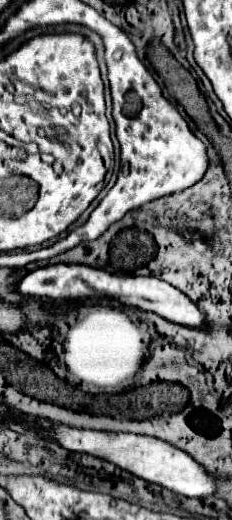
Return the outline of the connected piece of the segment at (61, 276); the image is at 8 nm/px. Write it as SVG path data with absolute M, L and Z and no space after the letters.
M48 265L48 267L40 267L34 269L32 273L28 273L24 279L18 281L16 291L24 297L34 297L34 299L58 299L58 301L66 301L66 299L88 299L88 297L110 297L120 301L122 305L130 305L130 307L138 307L144 311L152 311L168 321L180 323L180 325L188 325L188 327L204 327L206 323L206 315L204 311L198 309L198 305L182 295L182 291L178 291L176 287L164 283L162 279L156 277L130 277L130 275L112 275L108 271L102 269L94 269L88 265Z

